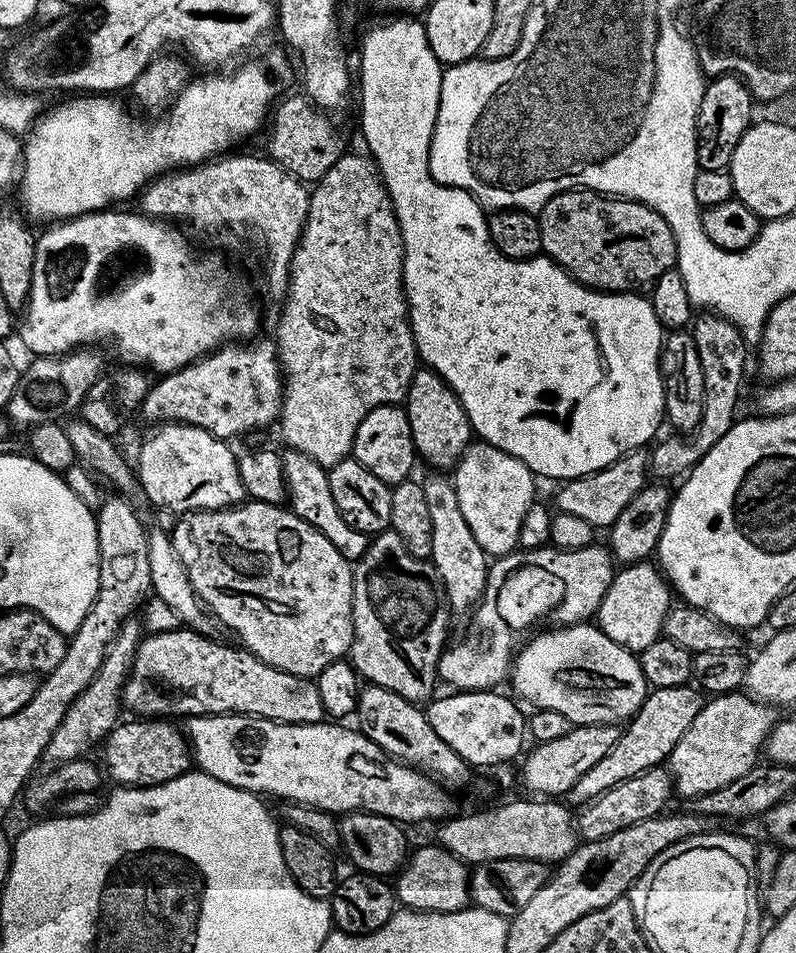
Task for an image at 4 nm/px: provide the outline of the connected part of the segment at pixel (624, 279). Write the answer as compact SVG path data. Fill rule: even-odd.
M571 188L539 209L543 255L573 280L597 292L651 293L654 282L676 267L676 243L666 218L637 200Z

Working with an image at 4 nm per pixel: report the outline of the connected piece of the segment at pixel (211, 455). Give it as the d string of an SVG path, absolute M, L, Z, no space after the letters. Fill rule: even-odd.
M164 422L160 432L148 436L140 444L140 457L134 460L144 500L169 508L175 514L210 508L230 508L245 499L242 478L236 465L238 456L231 452L229 441L219 440L206 430L189 424Z

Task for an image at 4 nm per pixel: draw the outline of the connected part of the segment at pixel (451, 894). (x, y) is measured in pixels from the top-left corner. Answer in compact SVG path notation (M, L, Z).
M435 842L424 844L409 855L394 880L397 901L414 912L460 912L469 907L469 865L463 864L454 854Z

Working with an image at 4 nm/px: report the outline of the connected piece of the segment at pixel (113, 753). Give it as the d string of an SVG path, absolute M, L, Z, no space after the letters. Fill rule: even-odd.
M128 718L117 723L104 737L103 771L116 786L125 788L149 788L162 782L170 782L182 774L193 771L192 745L187 735L175 728L168 718Z

